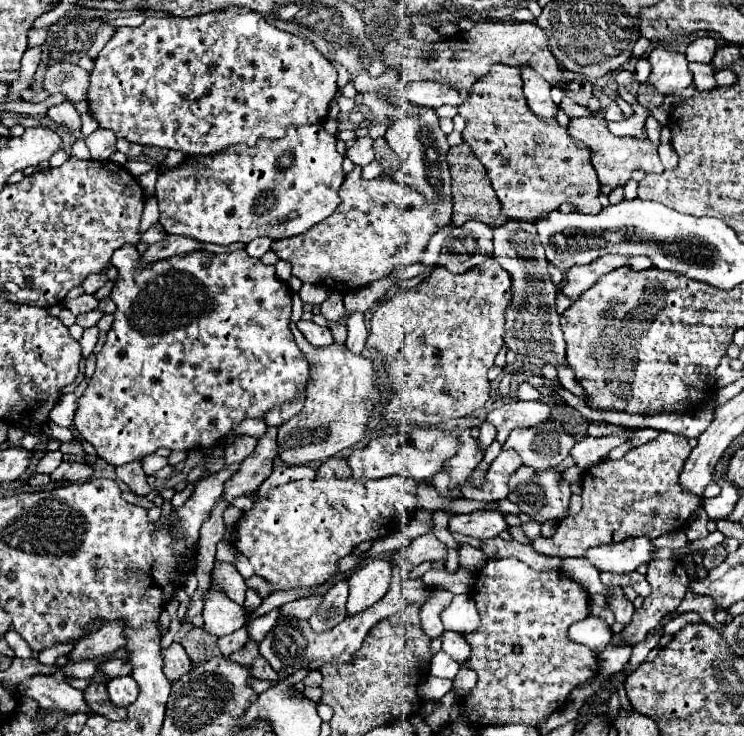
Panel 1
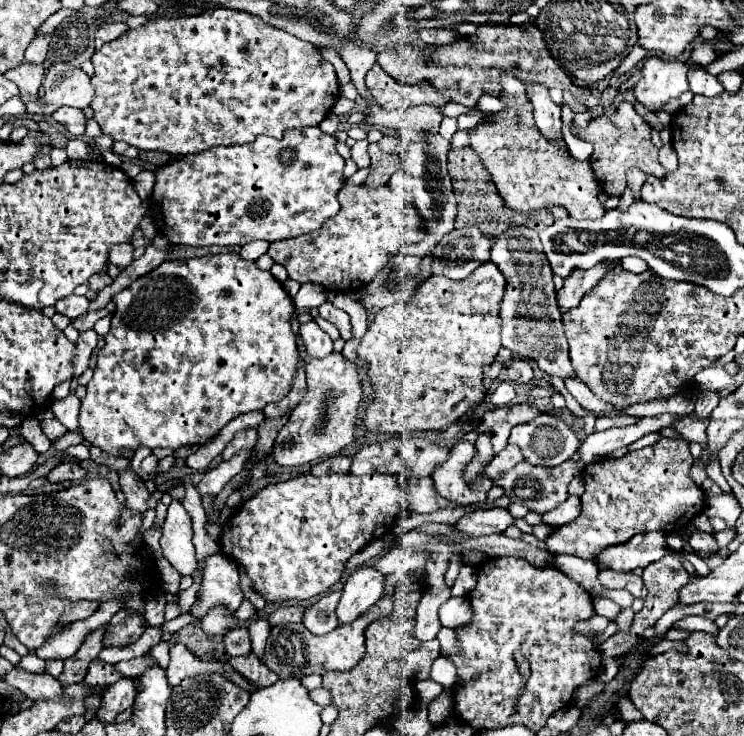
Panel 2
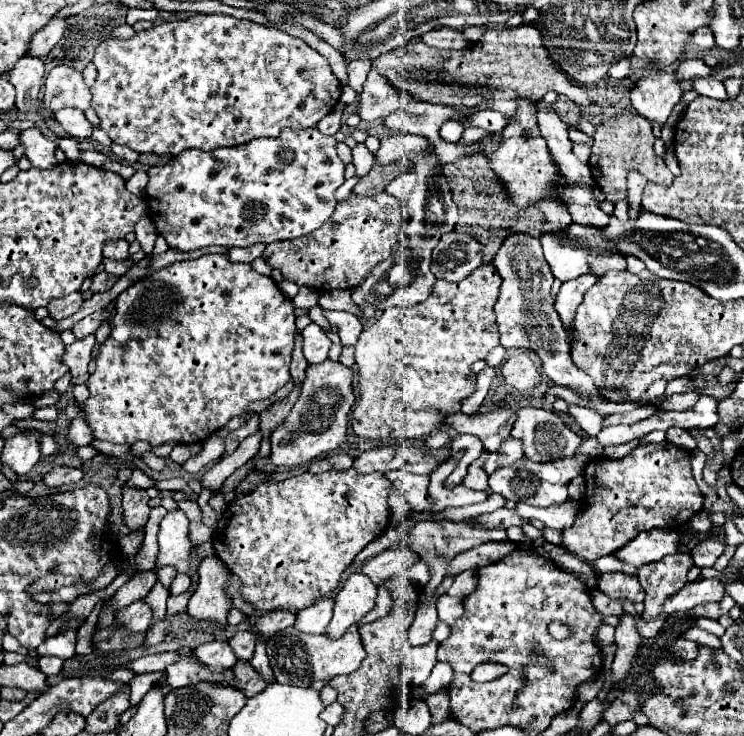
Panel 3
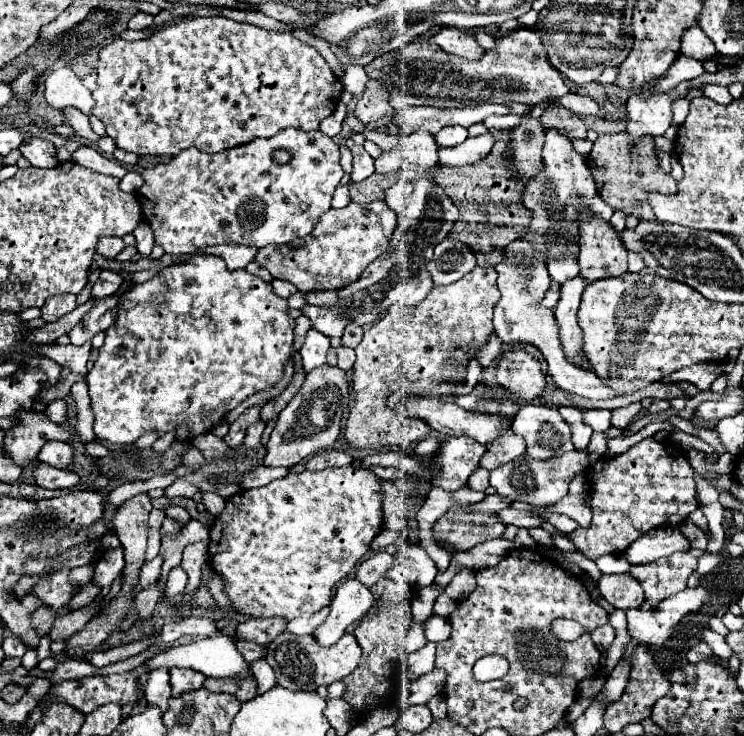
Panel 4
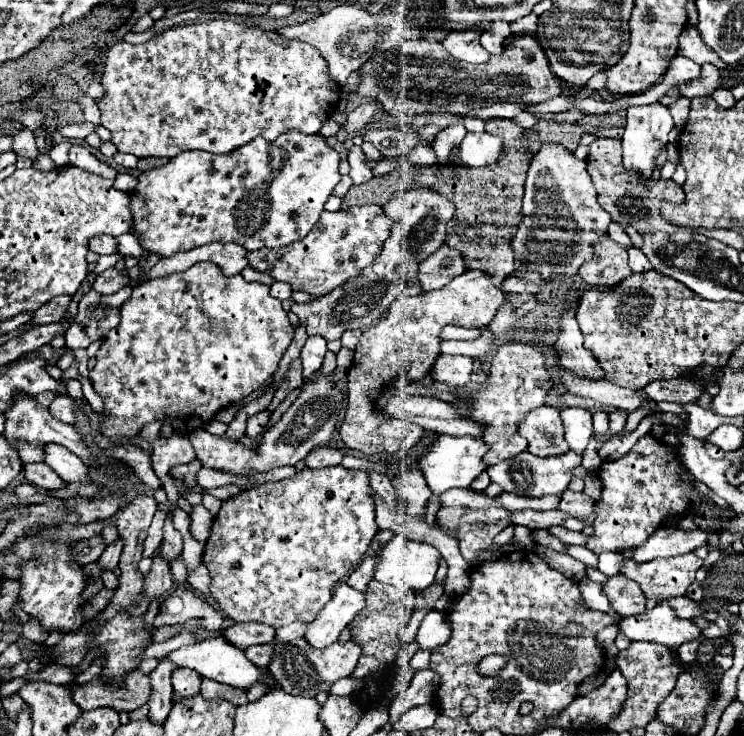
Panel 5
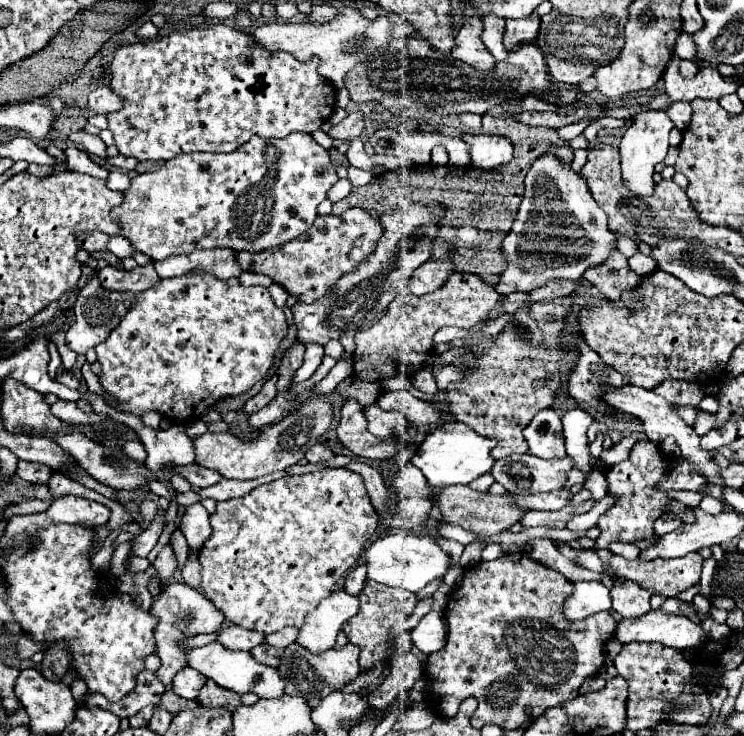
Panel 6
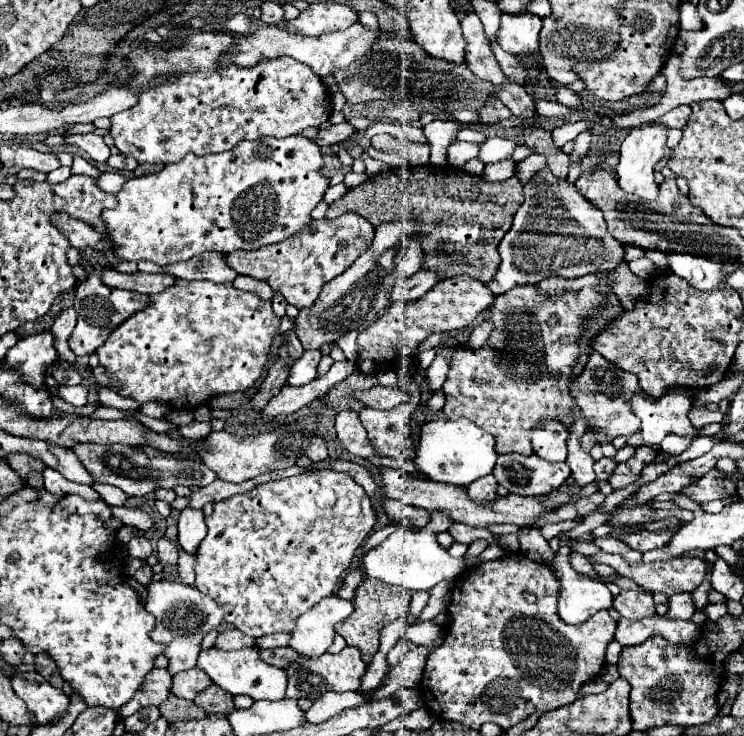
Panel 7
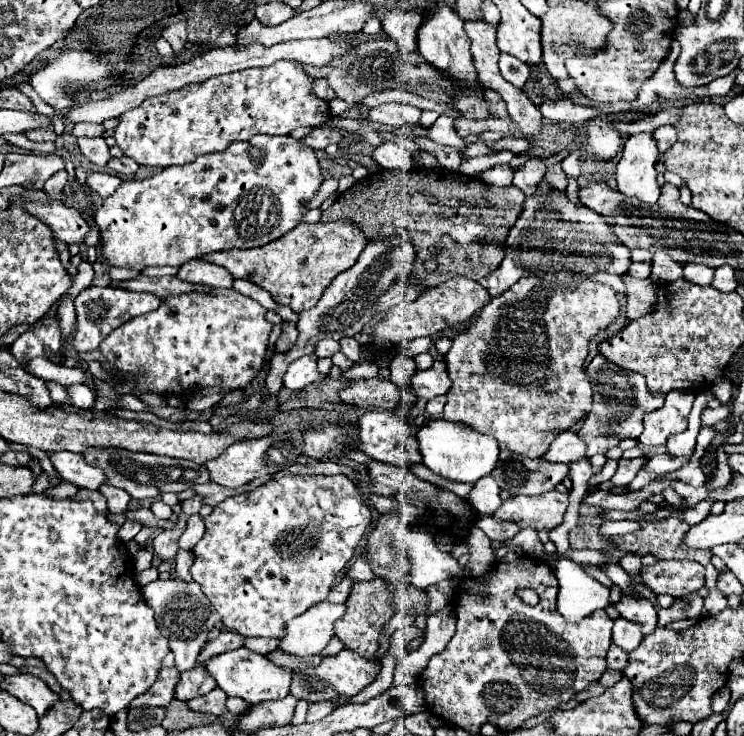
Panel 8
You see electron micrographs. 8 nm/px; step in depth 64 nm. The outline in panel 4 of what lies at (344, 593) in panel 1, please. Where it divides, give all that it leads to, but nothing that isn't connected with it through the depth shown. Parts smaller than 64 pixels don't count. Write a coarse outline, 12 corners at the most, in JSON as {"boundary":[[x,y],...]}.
{"boundary":[[328,608],[288,622],[292,634],[312,634],[326,618]]}

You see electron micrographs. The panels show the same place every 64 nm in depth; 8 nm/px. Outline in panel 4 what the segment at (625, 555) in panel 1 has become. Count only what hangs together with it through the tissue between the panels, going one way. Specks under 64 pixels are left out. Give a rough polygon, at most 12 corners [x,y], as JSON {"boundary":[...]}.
{"boundary":[[674,526],[646,532],[624,550],[630,564],[650,564],[690,548]]}

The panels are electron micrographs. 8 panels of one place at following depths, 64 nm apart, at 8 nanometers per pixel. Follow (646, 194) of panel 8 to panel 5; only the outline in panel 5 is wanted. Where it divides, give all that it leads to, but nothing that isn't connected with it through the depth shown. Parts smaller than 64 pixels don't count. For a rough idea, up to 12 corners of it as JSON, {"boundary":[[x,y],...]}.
{"boundary":[[662,102],[630,106],[624,166],[652,176],[674,122]]}

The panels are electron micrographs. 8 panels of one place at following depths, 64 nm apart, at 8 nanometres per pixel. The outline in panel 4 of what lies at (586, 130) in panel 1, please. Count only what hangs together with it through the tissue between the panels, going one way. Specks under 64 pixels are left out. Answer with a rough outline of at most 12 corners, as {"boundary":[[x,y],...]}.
{"boundary":[[626,132],[600,134],[588,156],[614,210],[648,212],[646,192],[676,192],[654,154]]}

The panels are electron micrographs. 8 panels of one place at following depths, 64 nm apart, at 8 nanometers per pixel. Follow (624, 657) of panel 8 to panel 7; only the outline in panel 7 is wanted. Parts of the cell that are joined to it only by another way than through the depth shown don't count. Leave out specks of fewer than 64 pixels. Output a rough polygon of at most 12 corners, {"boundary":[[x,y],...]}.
{"boundary":[[612,640],[606,649],[606,662],[617,664],[623,647]]}

